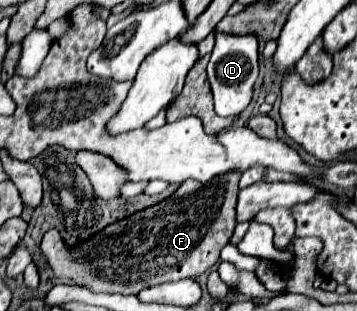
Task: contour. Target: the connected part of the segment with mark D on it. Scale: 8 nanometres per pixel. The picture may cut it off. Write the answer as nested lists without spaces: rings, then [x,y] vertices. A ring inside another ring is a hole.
[[[218,33],[216,35],[216,45],[208,63],[208,81],[212,85],[214,93],[214,111],[220,117],[236,117],[240,115],[248,103],[252,101],[254,95],[254,83],[258,79],[258,37],[256,35],[226,35]]]

